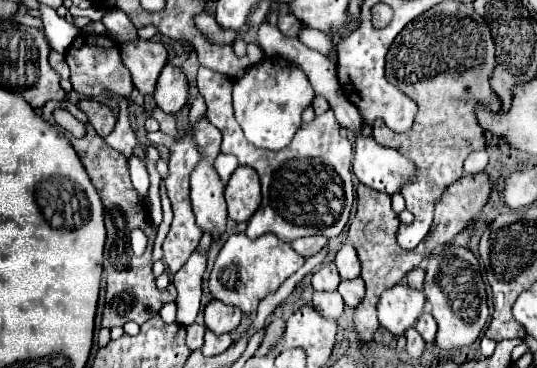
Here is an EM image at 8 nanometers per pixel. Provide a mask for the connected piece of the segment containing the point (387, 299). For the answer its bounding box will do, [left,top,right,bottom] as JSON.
[377,283,425,335]

